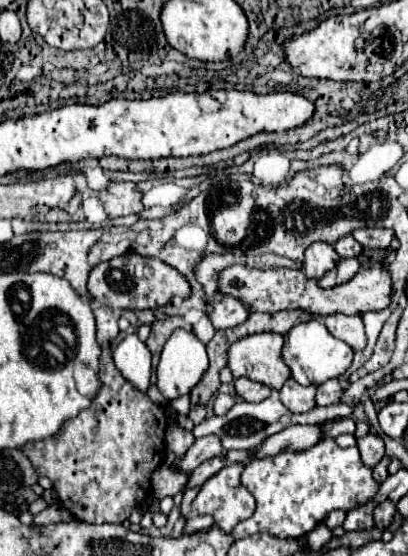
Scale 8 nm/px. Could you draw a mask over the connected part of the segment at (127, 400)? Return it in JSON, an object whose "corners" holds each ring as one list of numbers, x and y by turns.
{"corners":[[107,345,101,353,99,379,103,385,87,409,67,421,55,437,23,447,37,475,53,481,61,505,75,519,97,525,123,523,147,499,151,473,165,457,165,427,169,425,163,407,127,385]]}

